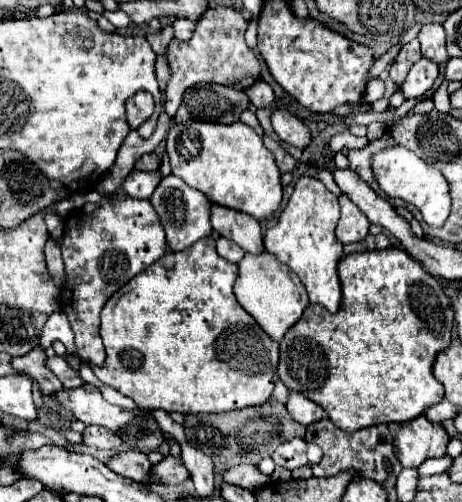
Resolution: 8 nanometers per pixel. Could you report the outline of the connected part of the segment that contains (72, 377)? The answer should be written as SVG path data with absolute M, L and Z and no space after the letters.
M64 356L48 358L48 366L50 366L50 370L54 370L54 374L60 378L60 382L64 384L64 388L78 388L78 386L84 384L84 380L80 378L80 374L66 362Z

